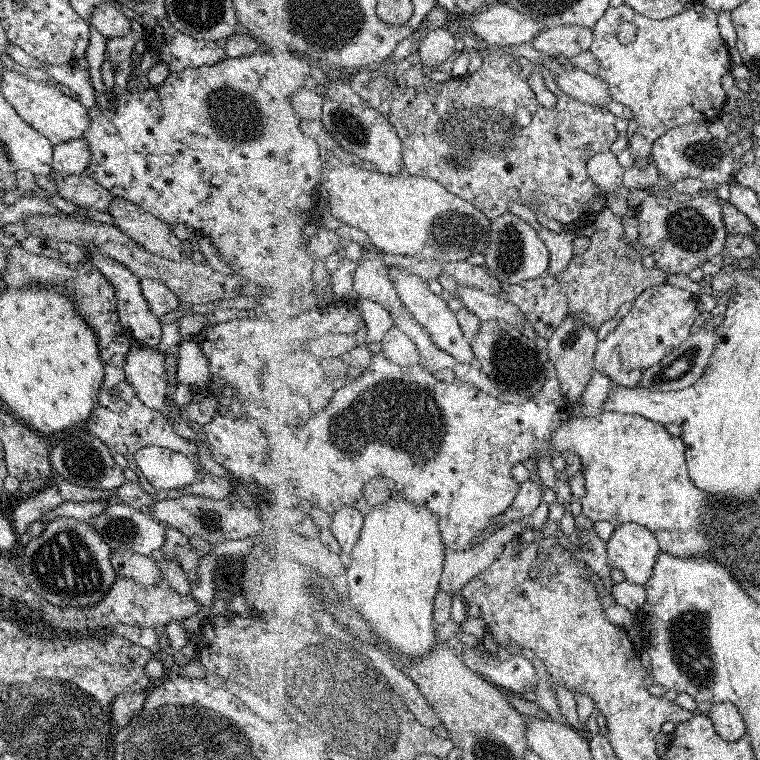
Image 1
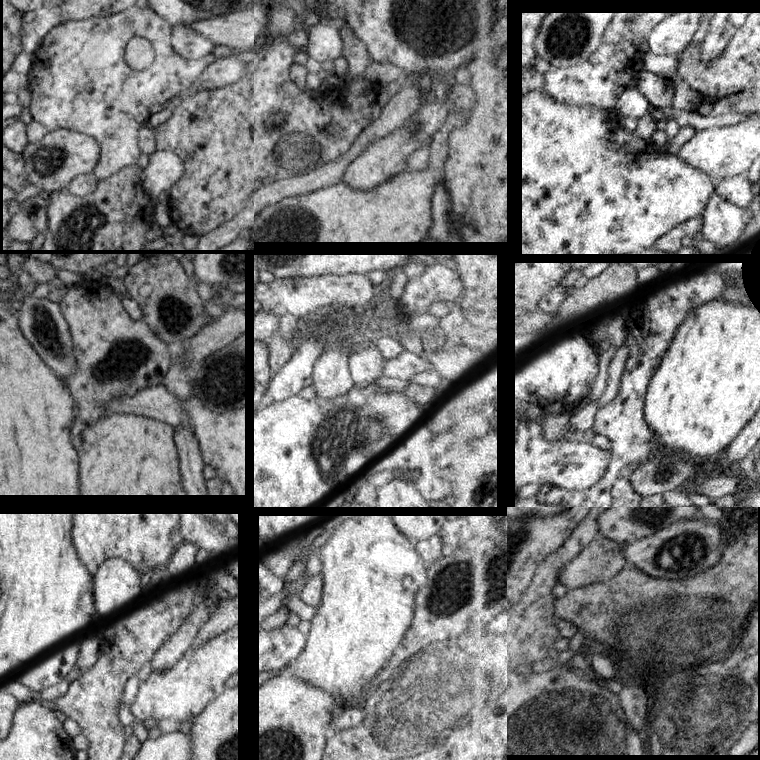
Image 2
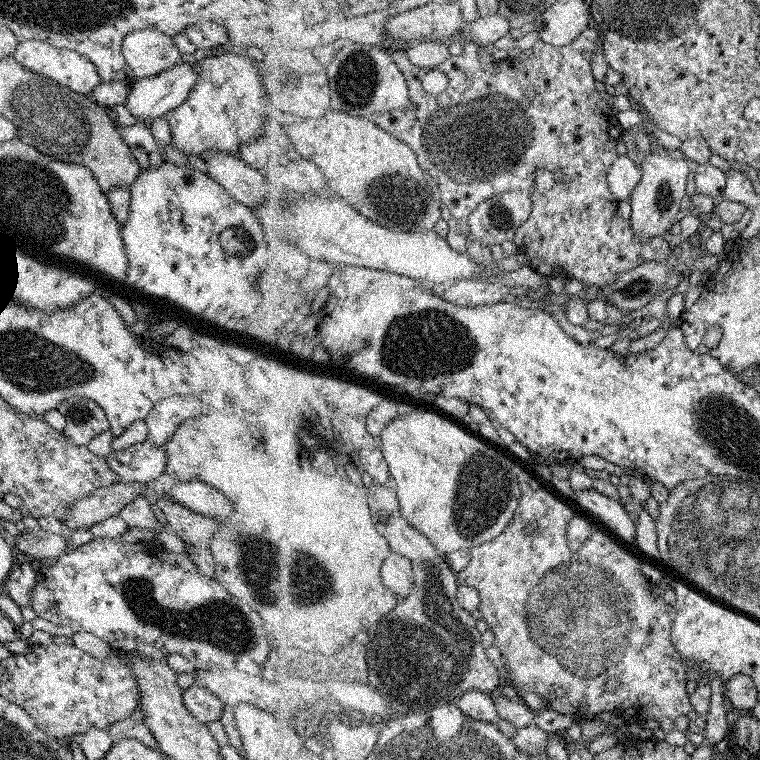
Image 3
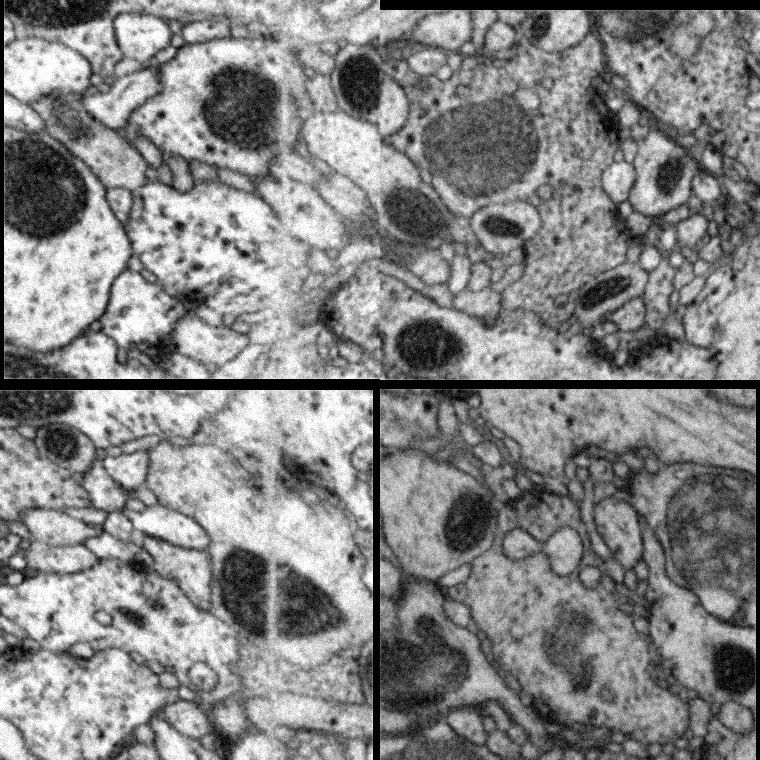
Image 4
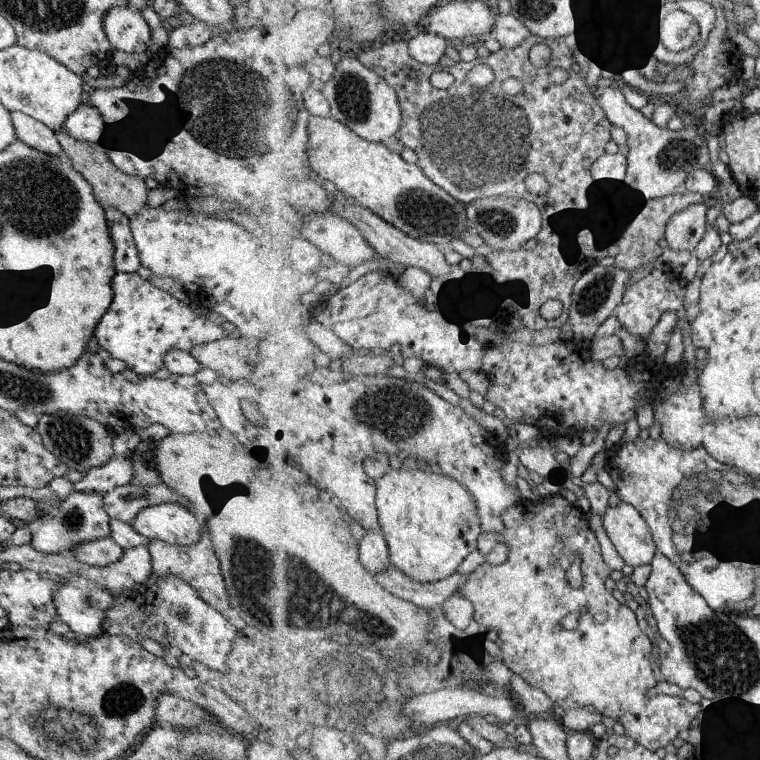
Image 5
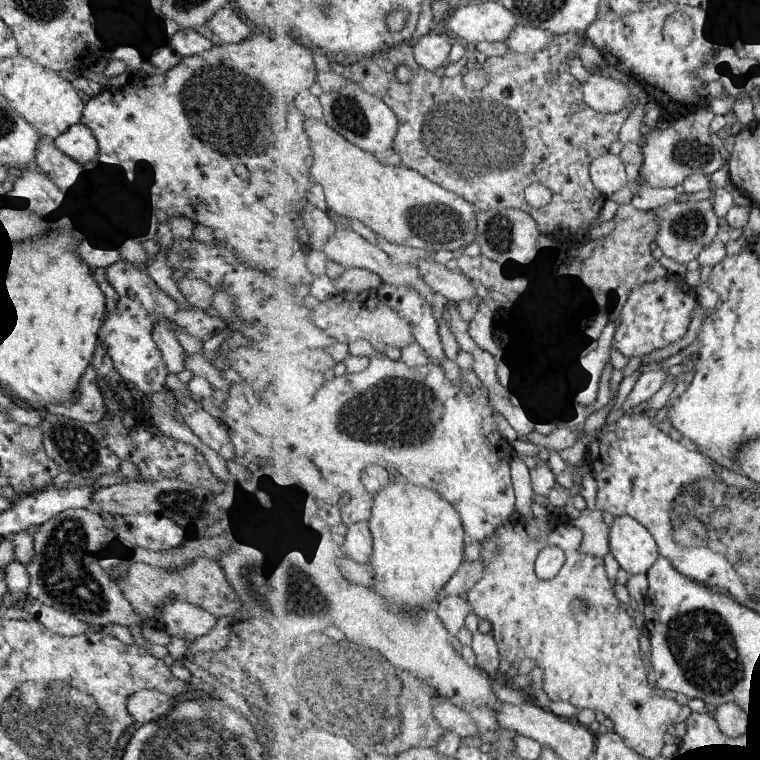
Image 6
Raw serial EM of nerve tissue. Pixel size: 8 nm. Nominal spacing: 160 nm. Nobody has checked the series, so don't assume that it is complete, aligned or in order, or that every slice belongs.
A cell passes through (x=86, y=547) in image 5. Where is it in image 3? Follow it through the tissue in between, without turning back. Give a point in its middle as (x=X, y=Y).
(x=39, y=544)

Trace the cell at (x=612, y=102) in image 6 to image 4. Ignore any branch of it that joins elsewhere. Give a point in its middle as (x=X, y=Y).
(x=666, y=170)

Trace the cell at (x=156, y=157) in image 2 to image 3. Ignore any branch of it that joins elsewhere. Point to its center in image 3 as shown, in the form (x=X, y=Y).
(x=626, y=175)

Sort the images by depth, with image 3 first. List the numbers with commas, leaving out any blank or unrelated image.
3, 4, 5, 6, 1, 2

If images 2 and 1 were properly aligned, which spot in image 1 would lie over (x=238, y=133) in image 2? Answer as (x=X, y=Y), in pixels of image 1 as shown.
(x=527, y=131)

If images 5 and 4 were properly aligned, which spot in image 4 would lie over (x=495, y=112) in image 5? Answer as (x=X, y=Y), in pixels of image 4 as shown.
(x=495, y=122)

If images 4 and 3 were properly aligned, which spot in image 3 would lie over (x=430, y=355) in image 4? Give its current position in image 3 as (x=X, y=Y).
(x=423, y=359)

